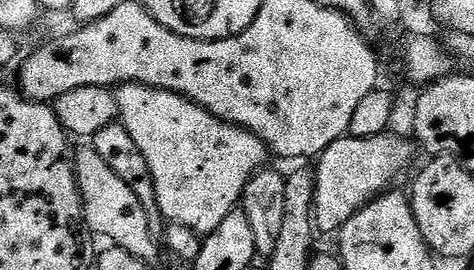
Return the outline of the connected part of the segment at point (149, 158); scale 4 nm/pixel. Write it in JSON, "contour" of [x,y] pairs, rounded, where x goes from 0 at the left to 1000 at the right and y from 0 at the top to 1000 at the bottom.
{"contour":[[[262,304],[241,337],[251,404],[249,448],[281,504],[314,637],[323,652],[323,696],[331,711],[331,756],[352,822],[390,830],[422,874],[449,863],[458,830],[483,800],[511,752],[517,681],[565,611],[568,559],[561,533],[540,496],[511,481],[506,467],[483,459],[449,430],[414,378],[354,333],[333,333],[302,319],[293,304]]]}

